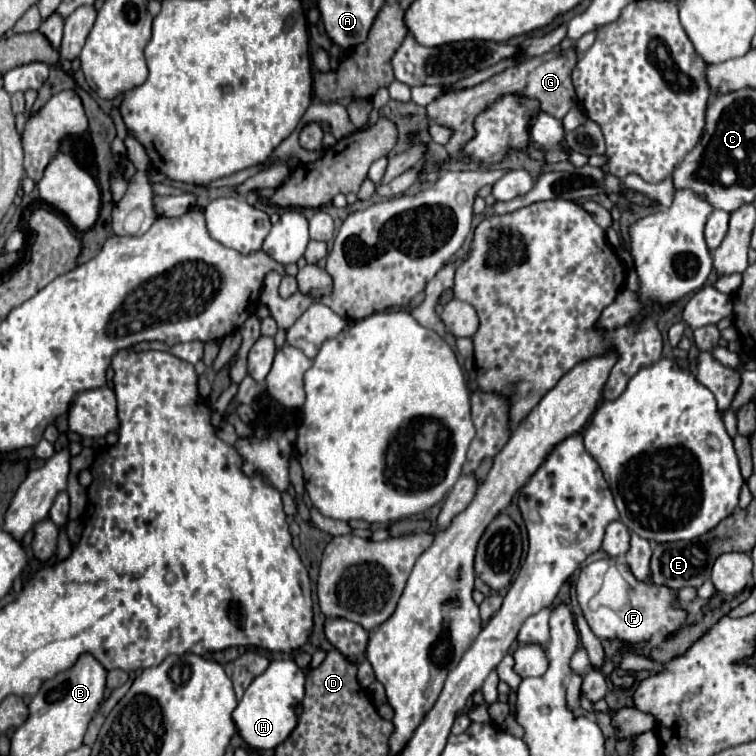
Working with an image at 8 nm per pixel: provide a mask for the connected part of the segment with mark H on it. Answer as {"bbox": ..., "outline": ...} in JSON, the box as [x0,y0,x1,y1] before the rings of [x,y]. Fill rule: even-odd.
{"bbox":[233,659,305,749],"outline":[[[279,659],[271,661],[267,671],[247,687],[243,699],[233,711],[233,721],[237,725],[239,735],[251,749],[275,749],[289,737],[289,733],[297,727],[295,709],[303,701],[303,685],[305,671],[297,667],[293,659]]]}

